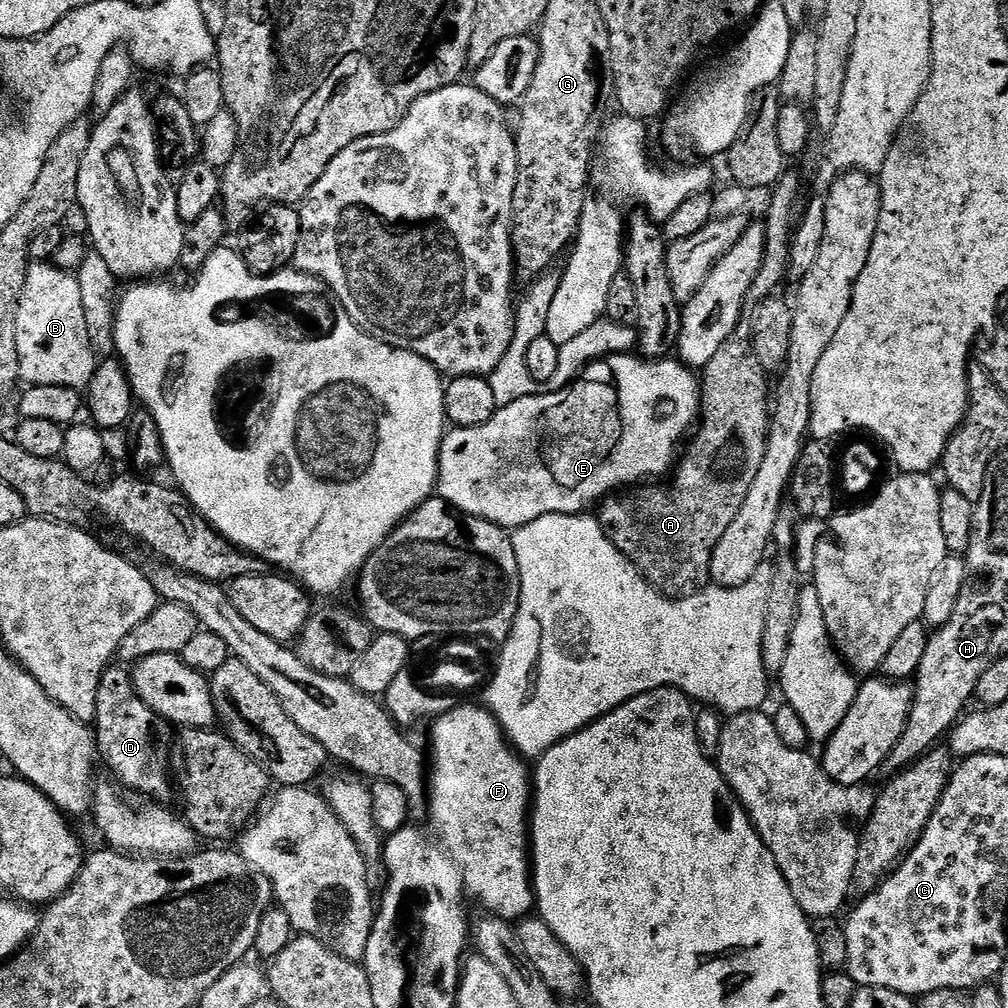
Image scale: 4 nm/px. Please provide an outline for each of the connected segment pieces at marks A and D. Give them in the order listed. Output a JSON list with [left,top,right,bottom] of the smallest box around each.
[[598,322,770,594],[94,666,174,801]]

